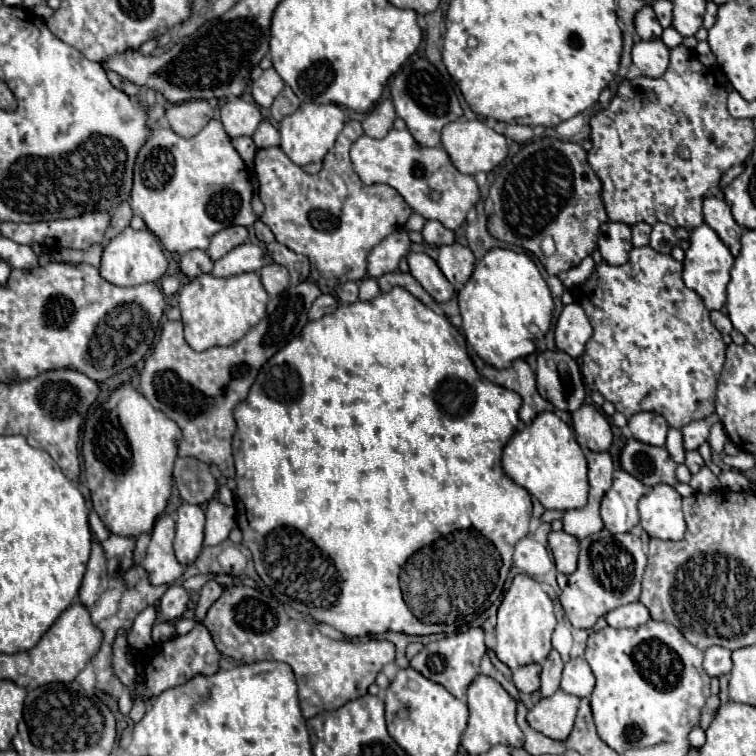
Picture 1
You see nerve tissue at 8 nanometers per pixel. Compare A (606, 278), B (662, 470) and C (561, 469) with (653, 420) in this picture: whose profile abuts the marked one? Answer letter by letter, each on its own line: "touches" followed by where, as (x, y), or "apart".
A: touches (653, 412)
B: touches (645, 442)
C: apart

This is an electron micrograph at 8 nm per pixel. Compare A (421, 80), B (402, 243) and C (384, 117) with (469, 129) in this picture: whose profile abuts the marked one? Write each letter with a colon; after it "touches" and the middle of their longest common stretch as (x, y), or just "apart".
A: touches (446, 124)
B: apart
C: apart

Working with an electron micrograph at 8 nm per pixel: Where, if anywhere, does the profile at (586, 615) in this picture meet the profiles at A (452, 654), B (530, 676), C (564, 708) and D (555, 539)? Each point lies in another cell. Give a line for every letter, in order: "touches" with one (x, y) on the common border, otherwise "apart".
A: apart
B: apart
C: apart
D: touches (577, 559)

